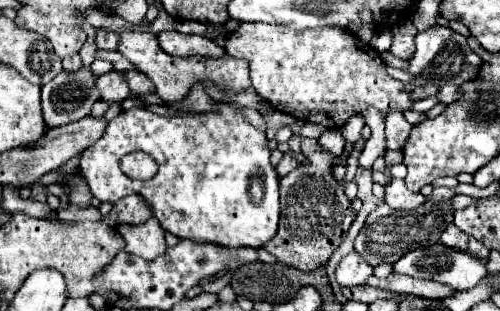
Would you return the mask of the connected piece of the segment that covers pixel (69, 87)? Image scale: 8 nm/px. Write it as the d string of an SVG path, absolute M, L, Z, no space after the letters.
M82 66L76 72L62 70L42 86L42 110L48 128L58 128L88 116L96 100L100 100L100 90L90 66Z

